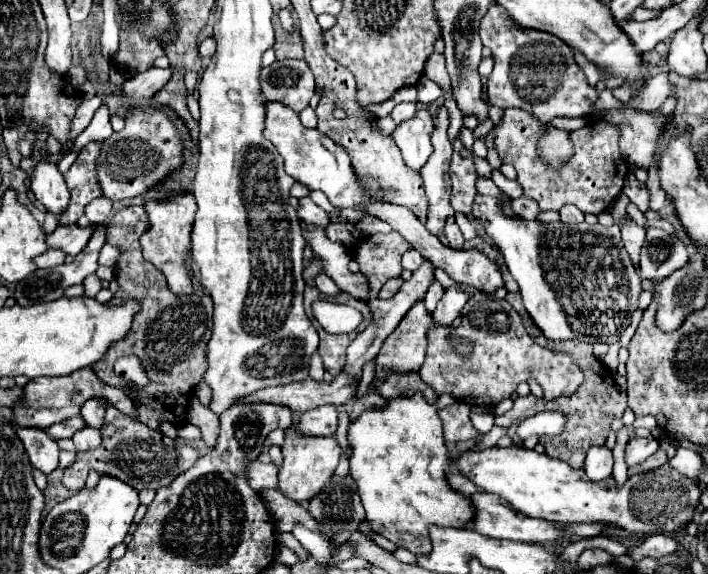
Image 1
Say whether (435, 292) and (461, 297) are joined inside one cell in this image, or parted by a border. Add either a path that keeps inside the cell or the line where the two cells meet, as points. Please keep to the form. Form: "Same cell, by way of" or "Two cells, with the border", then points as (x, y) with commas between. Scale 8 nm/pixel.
Two cells, with the border (433, 316), (437, 304), (443, 297), (445, 289)

